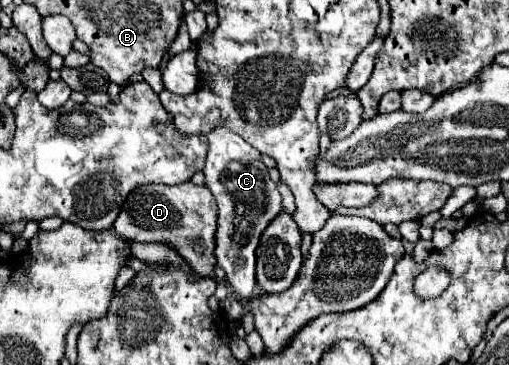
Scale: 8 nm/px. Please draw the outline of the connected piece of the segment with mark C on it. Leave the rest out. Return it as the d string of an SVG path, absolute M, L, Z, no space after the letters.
M216 127L208 135L208 155L202 173L206 175L206 187L212 191L218 203L218 231L214 257L218 267L226 271L232 293L248 301L256 287L256 247L262 231L282 211L282 199L278 185L270 179L266 165L260 161L260 153L228 127Z

